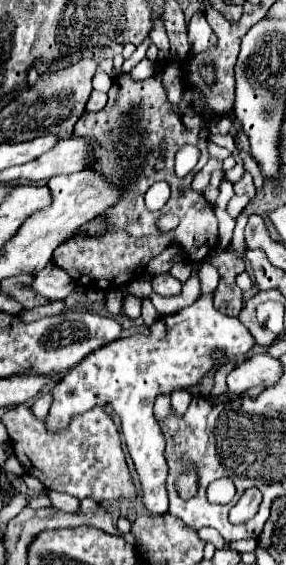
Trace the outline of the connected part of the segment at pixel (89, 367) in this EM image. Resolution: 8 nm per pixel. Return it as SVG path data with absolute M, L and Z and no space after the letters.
M209 262L199 268L201 294L199 298L177 314L161 316L149 328L147 334L137 334L121 338L89 354L81 364L77 364L55 388L53 406L49 410L47 426L49 430L61 430L69 424L71 416L91 410L97 404L111 404L121 418L123 438L129 456L139 470L139 484L143 492L143 504L151 514L165 514L169 508L165 478L167 464L163 458L165 438L159 424L153 418L153 402L159 394L171 394L173 390L187 390L199 382L217 362L211 358L213 350L223 350L227 358L241 358L253 346L255 338L239 322L239 318L229 318L213 308L213 292L219 286L219 272Z

